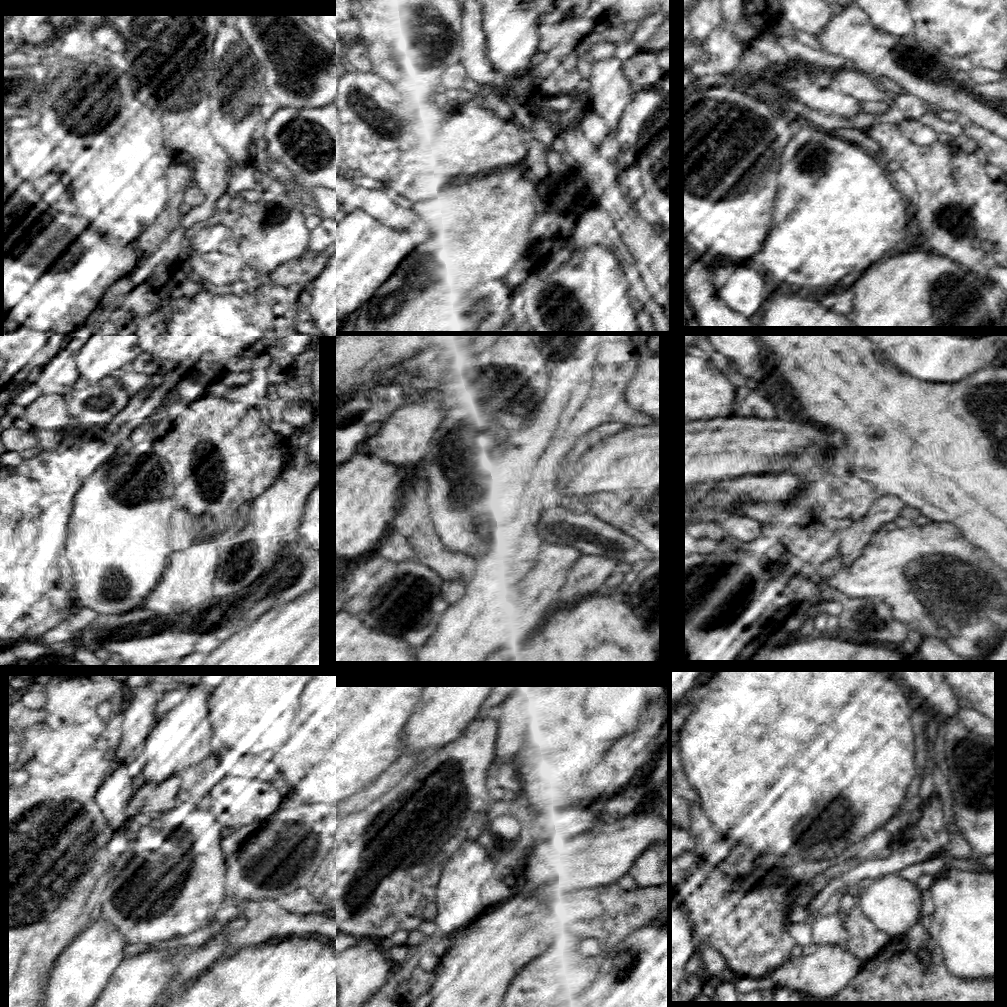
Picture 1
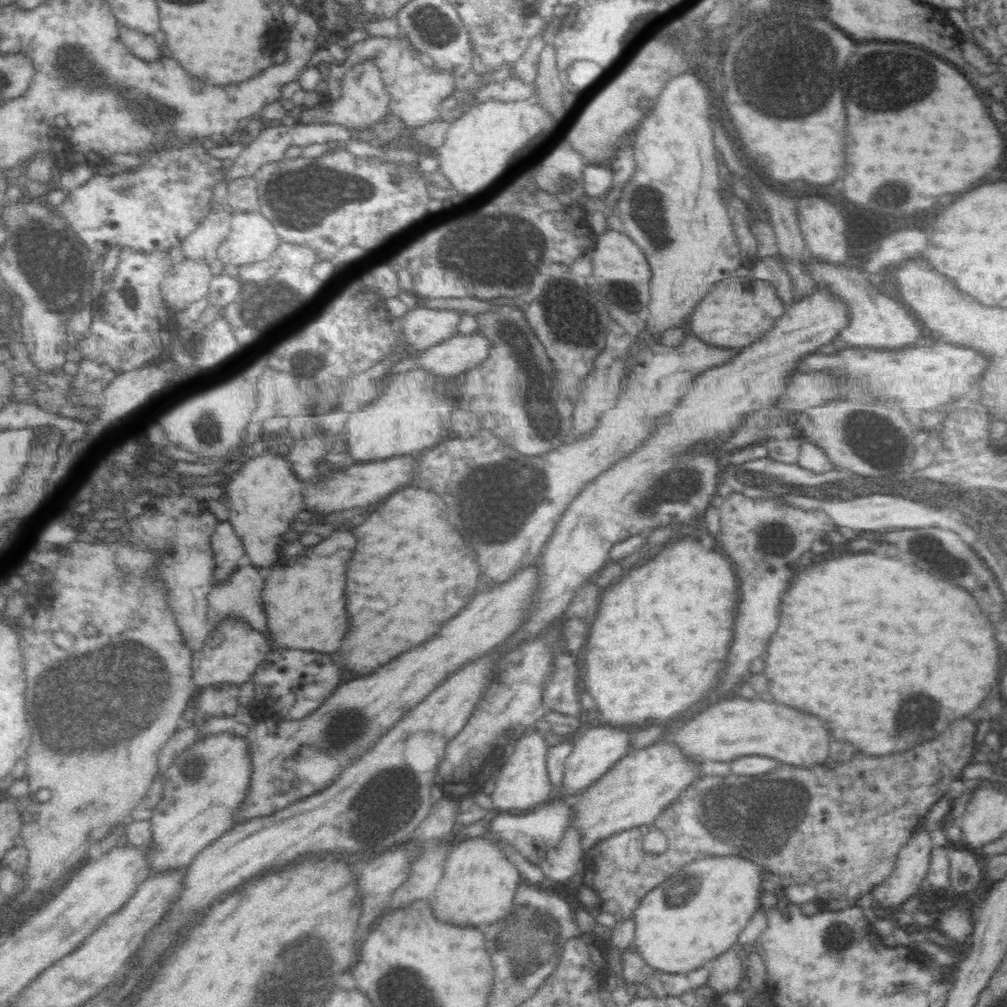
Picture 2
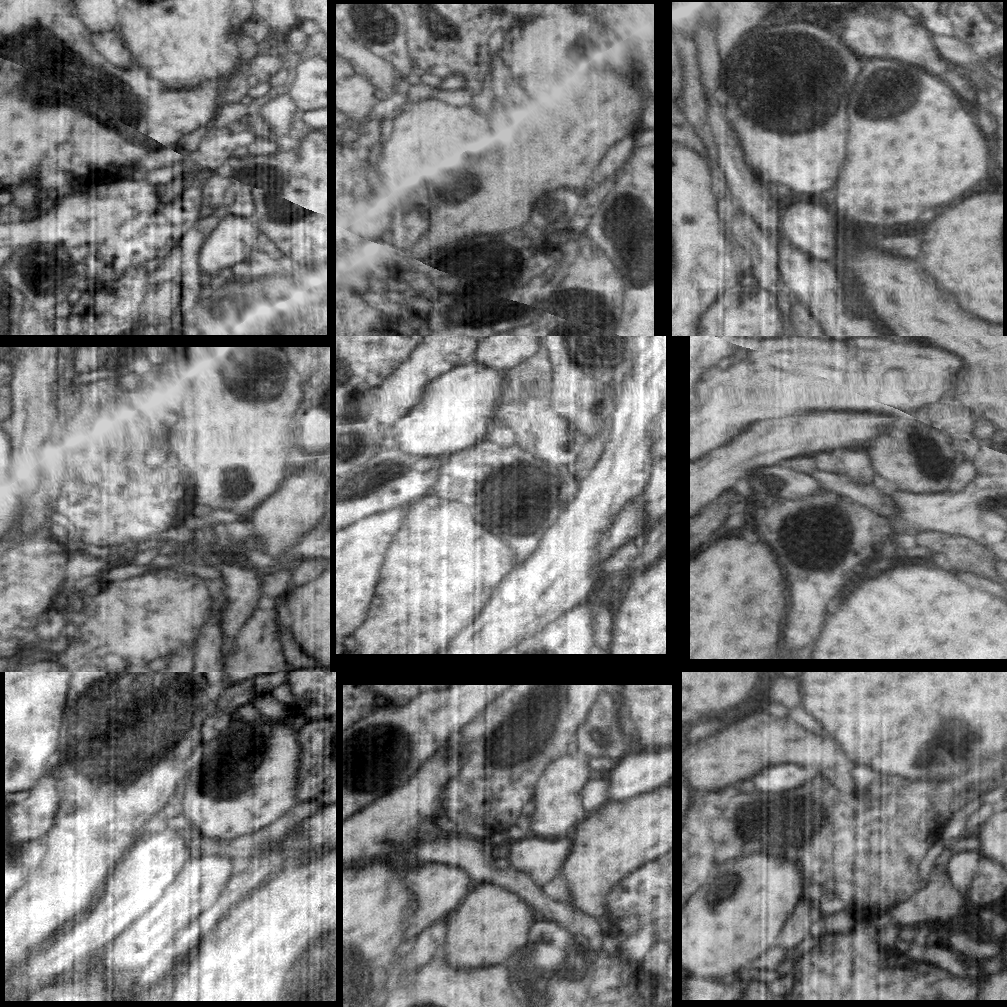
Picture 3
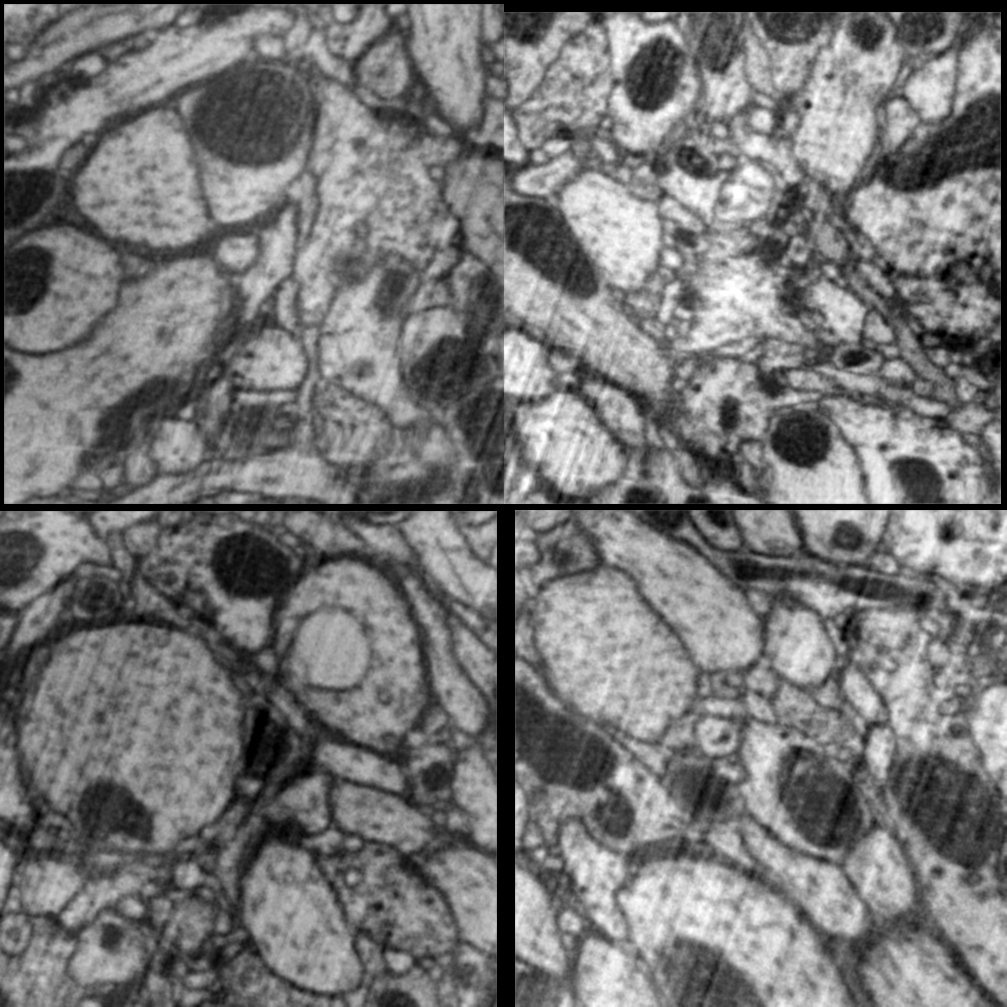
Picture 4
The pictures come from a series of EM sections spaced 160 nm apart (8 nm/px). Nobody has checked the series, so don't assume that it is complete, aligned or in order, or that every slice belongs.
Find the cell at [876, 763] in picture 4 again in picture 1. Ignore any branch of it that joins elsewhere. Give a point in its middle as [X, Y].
[116, 790]

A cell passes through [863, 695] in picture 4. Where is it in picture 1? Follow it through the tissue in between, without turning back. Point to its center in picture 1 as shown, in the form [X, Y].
[139, 718]

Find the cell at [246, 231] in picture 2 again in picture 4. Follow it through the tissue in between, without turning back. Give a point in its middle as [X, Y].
[844, 314]

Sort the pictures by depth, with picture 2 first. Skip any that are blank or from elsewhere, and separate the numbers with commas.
2, 3, 1, 4

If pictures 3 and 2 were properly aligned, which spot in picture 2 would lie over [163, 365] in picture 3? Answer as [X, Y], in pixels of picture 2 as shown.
[178, 360]

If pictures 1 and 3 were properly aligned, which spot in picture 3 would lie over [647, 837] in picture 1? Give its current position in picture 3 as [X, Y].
[762, 748]

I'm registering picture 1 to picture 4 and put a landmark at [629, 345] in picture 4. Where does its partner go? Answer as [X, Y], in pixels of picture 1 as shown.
[308, 394]

